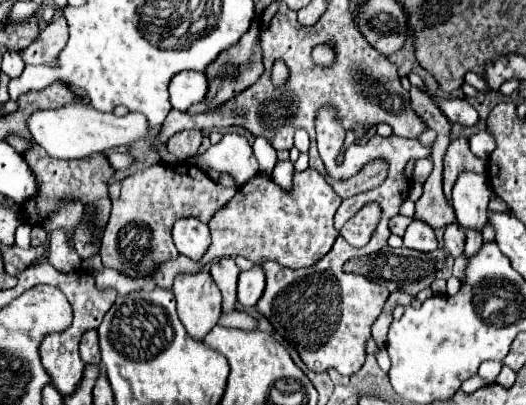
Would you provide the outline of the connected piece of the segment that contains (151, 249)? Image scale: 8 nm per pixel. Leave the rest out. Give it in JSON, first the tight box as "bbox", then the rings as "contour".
{"bbox":[103,164,237,278],"contour":[[[153,164],[127,176],[125,180],[109,184],[113,208],[103,232],[103,264],[131,278],[147,278],[161,262],[177,258],[171,238],[171,226],[175,220],[192,216],[207,224],[211,216],[221,210],[235,194],[237,188],[225,188],[211,182],[209,176],[197,166],[189,166],[187,172],[179,172],[175,166]]]}

